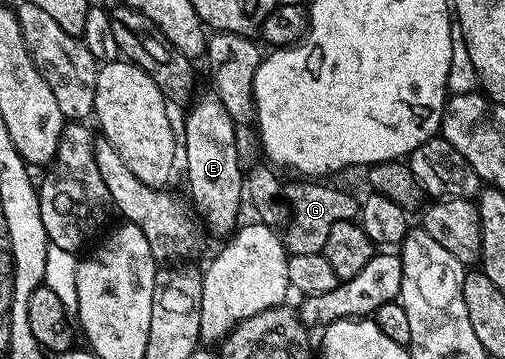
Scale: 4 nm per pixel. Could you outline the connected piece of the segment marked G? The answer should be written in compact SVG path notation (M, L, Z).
M318 180L287 181L284 186L284 198L288 203L288 221L284 227L285 247L290 254L320 254L328 244L328 232L341 222L357 219L360 214L360 202L346 190L337 190L334 186L321 186Z

